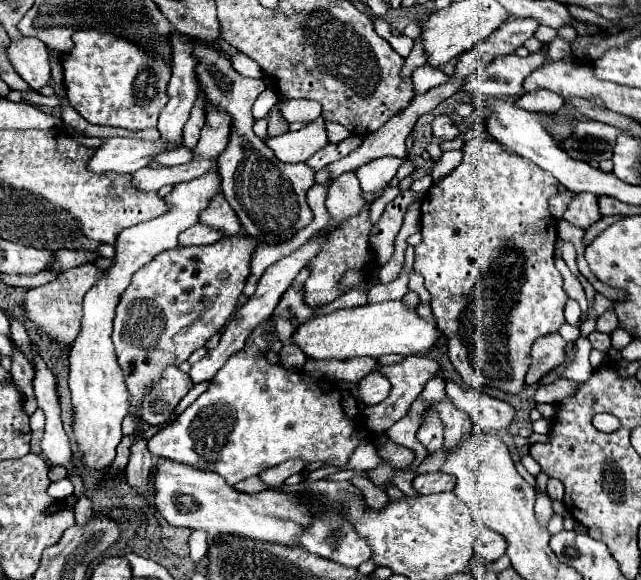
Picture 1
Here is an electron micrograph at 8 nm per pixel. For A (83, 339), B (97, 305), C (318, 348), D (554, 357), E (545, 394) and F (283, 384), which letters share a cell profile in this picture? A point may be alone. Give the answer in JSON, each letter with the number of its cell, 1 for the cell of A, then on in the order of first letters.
{"A":1,"B":1,"C":2,"D":3,"E":4,"F":5}

